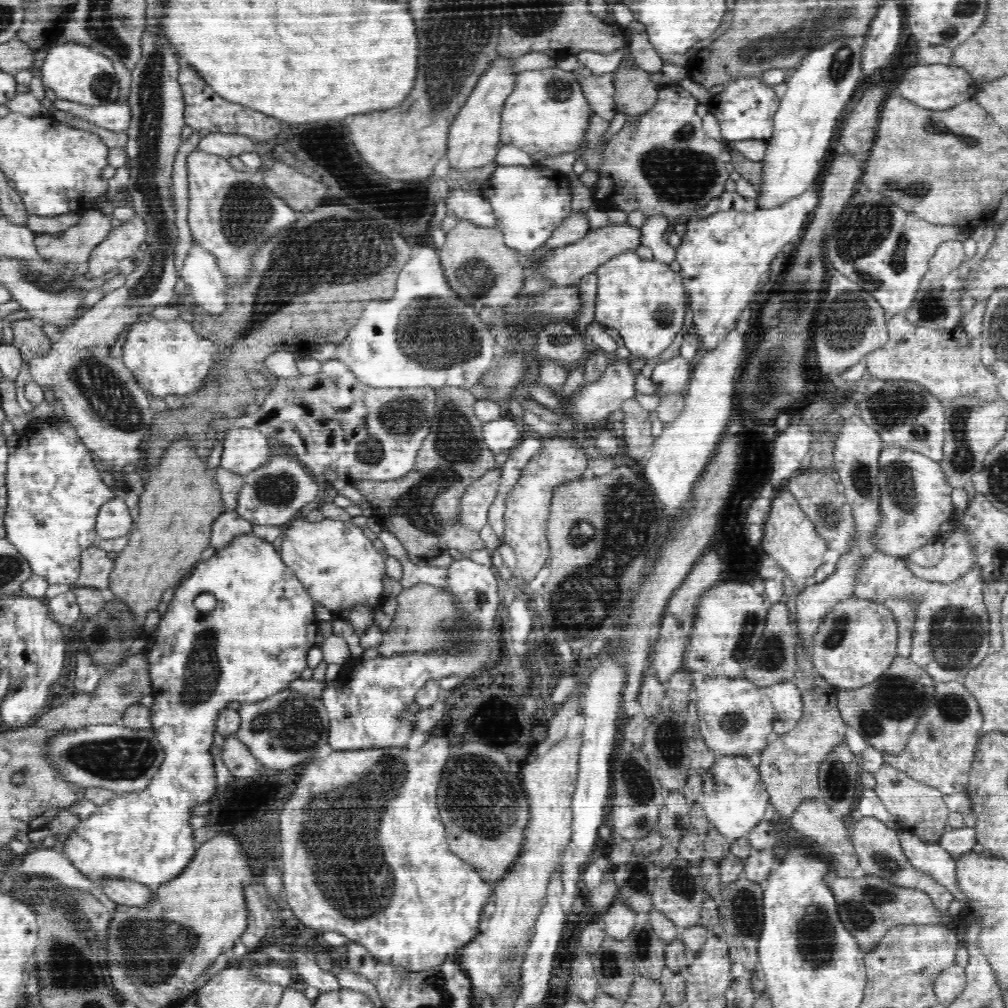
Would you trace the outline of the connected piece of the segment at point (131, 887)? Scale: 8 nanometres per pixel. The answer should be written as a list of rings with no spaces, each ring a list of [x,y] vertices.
[[[112,880],[112,882],[104,883],[101,885],[102,891],[118,905],[145,907],[148,901],[154,900],[156,890],[145,887],[143,884],[125,882],[124,880]]]

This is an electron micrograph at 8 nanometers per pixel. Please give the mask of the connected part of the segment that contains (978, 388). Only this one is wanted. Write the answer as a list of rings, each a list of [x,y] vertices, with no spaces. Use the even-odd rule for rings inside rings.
[[[901,313],[888,320],[889,340],[884,347],[866,355],[866,373],[878,380],[912,380],[923,385],[938,401],[947,405],[960,396],[976,396],[980,400],[992,401],[999,395],[994,373],[981,361],[981,344],[969,338],[960,329],[928,329],[908,321],[906,314]]]

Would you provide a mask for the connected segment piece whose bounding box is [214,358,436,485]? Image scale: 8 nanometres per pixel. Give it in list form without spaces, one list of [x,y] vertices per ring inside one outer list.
[[[334,358],[321,362],[320,370],[312,376],[298,375],[294,378],[278,377],[270,393],[265,396],[260,410],[236,420],[216,420],[216,432],[239,428],[255,428],[278,444],[284,444],[294,452],[300,464],[306,464],[310,472],[320,480],[344,480],[348,484],[369,481],[389,481],[414,468],[423,440],[431,432],[436,408],[436,389],[422,388],[376,388],[357,382],[356,375],[344,362]]]

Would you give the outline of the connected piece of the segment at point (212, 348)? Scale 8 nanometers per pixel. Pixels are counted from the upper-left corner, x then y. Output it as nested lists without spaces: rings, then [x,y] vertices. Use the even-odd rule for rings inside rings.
[[[180,318],[172,320],[152,319],[132,326],[130,332],[128,332],[126,342],[122,344],[123,356],[121,360],[130,372],[136,373],[134,378],[146,387],[151,398],[163,399],[168,394],[187,395],[201,388],[201,382],[210,374],[210,370],[216,364],[216,356],[219,354],[217,351],[216,344],[200,337],[191,323]]]

